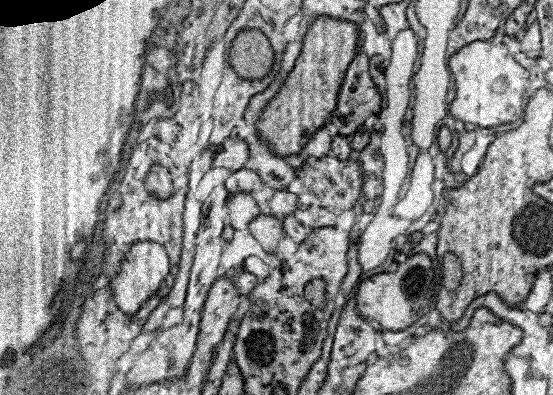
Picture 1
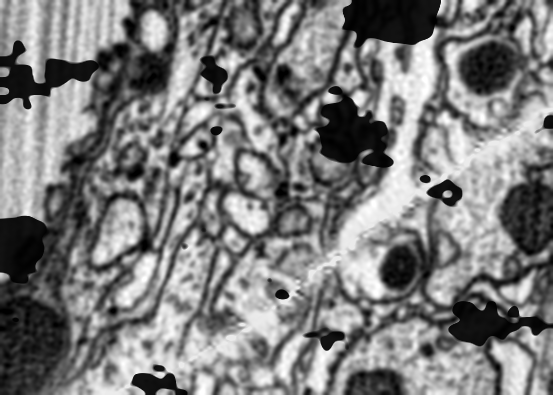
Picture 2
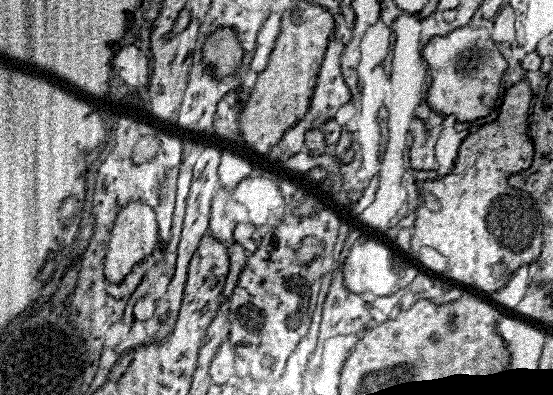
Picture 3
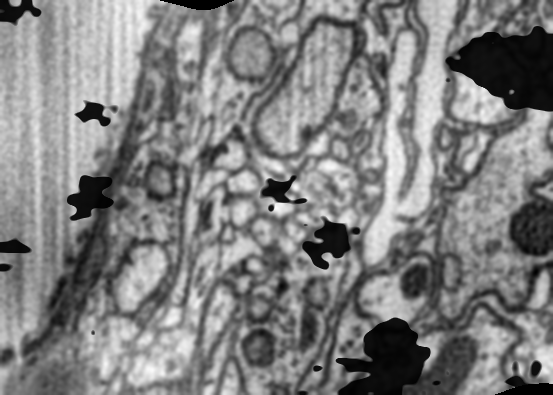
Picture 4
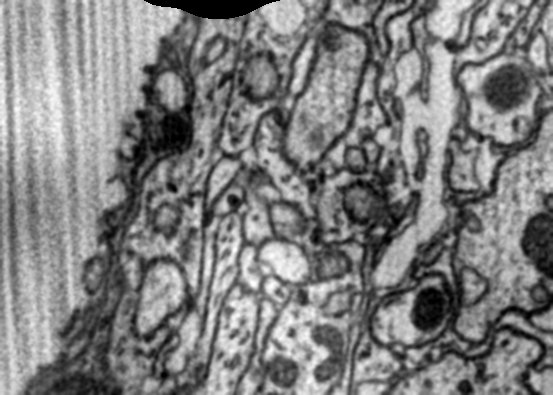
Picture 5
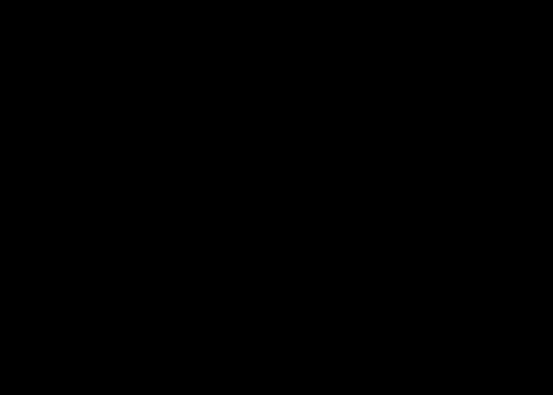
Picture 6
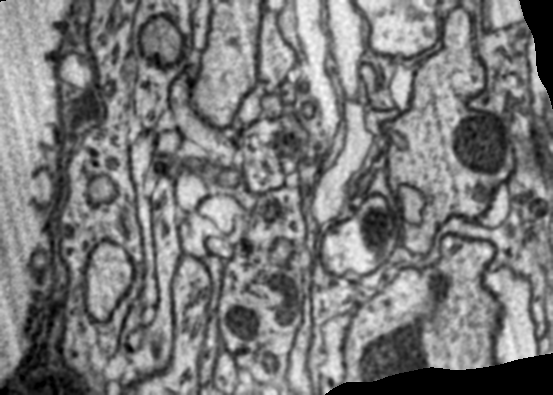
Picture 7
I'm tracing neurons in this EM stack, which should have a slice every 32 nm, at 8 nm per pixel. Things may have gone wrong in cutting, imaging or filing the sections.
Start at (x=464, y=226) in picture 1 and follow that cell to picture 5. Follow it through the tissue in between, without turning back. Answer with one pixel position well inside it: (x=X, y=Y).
(x=497, y=252)

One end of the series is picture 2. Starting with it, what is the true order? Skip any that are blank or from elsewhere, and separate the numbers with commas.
2, 5, 3, 7, 1, 4

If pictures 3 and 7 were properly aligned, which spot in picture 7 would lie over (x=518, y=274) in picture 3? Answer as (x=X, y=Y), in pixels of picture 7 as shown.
(x=499, y=194)

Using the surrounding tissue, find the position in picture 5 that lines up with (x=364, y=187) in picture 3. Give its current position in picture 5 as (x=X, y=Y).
(x=405, y=205)

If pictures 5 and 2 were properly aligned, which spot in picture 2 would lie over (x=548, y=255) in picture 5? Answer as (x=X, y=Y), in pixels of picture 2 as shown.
(x=525, y=228)

